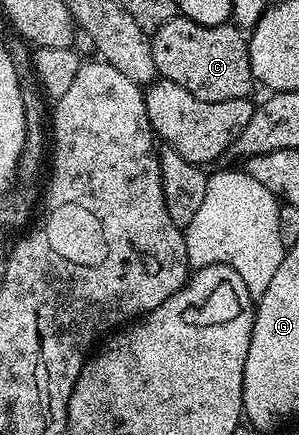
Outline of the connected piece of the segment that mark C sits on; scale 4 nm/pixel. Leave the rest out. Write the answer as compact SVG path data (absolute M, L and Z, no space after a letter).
M176 16L154 31L151 47L160 79L181 84L181 88L206 102L220 102L251 98L251 89L256 89L248 41L248 35L234 24L202 26L188 18Z

